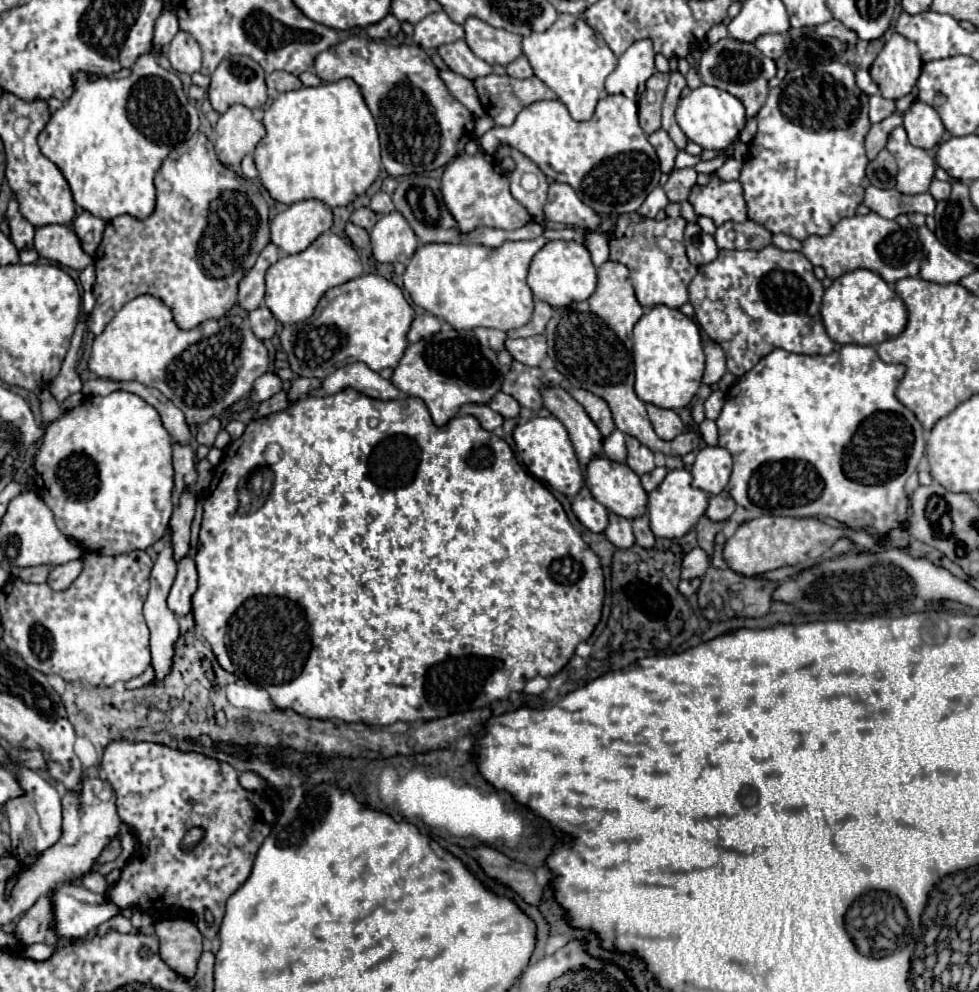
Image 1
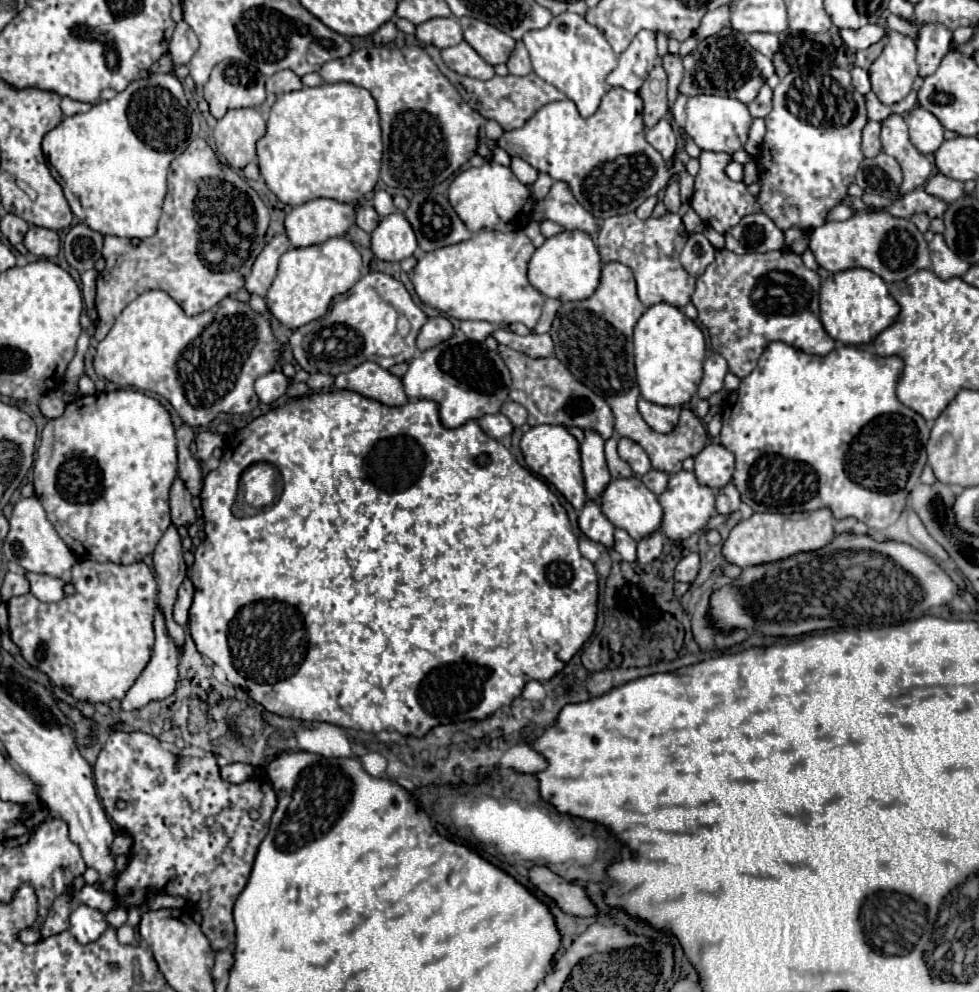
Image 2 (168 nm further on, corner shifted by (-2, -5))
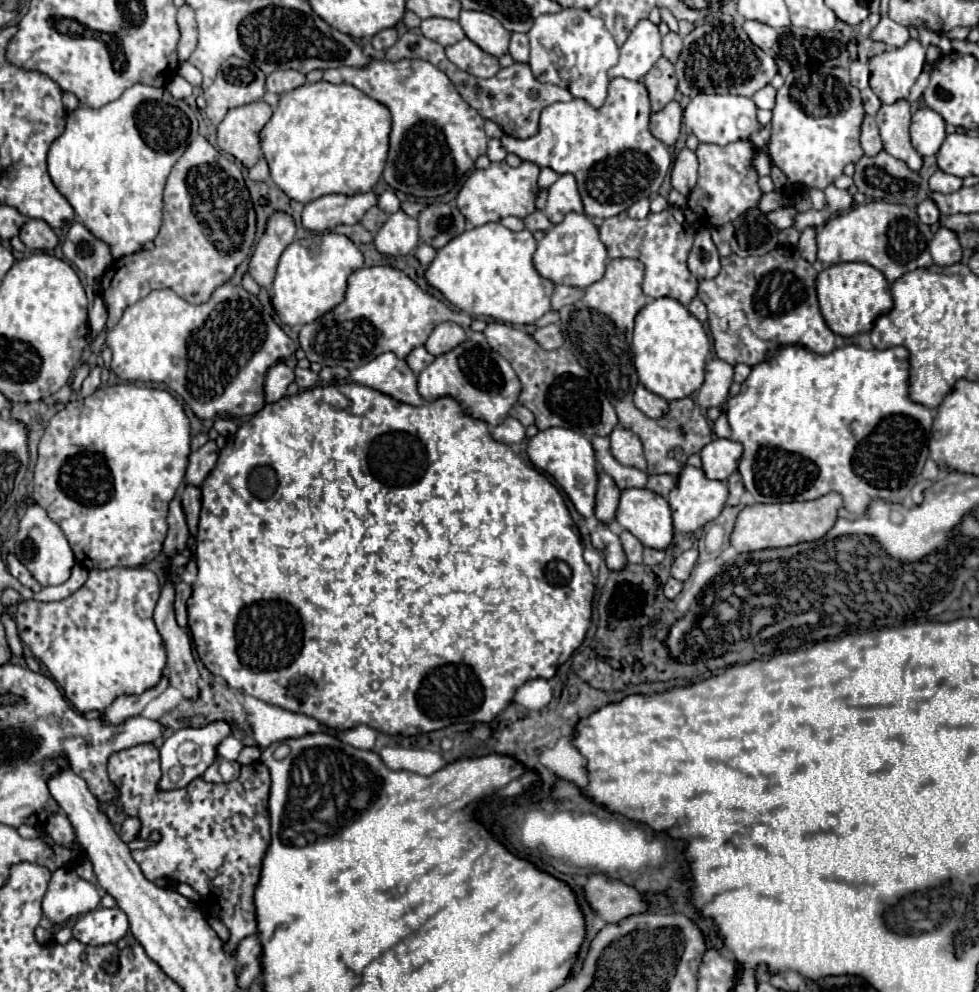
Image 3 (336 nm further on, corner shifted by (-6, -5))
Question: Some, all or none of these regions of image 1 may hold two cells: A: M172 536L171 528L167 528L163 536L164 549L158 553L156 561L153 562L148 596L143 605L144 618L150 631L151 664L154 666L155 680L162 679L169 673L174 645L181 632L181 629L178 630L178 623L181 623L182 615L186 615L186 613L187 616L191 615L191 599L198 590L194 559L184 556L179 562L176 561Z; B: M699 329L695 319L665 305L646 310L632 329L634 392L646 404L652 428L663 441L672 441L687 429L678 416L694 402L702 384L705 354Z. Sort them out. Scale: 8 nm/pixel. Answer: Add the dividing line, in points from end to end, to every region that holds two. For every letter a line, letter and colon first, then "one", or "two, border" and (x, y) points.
A: two, border (177, 562), (176, 574), (168, 591), (166, 604), (180, 620)
B: two, border (646, 404), (654, 404), (662, 408), (672, 408), (679, 412)

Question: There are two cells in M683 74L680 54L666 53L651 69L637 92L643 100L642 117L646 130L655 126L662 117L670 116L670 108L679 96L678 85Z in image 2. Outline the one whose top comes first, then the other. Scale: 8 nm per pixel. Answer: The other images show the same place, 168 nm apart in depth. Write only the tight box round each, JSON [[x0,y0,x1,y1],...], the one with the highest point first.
[[660,53,684,108],[638,63,670,129]]

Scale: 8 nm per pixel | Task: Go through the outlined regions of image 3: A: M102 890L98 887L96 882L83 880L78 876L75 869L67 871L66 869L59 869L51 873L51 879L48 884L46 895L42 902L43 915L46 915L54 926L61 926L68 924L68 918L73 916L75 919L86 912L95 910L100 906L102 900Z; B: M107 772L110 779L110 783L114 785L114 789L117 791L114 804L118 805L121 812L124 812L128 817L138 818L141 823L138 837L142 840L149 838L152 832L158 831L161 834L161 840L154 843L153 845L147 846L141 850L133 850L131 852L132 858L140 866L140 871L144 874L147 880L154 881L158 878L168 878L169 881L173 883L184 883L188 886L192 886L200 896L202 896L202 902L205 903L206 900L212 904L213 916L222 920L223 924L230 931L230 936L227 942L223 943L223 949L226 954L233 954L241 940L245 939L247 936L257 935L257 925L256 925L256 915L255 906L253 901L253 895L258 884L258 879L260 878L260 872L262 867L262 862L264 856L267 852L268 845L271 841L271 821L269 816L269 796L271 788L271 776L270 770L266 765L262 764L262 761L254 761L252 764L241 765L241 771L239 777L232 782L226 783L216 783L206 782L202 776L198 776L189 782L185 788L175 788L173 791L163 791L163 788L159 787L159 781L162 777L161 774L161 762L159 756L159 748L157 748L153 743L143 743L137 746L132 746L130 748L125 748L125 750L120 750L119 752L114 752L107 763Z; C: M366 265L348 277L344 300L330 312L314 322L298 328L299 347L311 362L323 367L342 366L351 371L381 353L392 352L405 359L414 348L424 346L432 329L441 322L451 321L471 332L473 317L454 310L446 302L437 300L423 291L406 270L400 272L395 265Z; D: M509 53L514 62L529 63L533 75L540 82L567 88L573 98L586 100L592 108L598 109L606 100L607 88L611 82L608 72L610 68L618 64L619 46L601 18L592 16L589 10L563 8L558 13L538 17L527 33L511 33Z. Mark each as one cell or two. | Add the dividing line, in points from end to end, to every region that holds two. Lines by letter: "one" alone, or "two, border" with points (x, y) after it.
A: one
B: one
C: one
D: two, border (527, 33), (528, 48), (529, 62)

